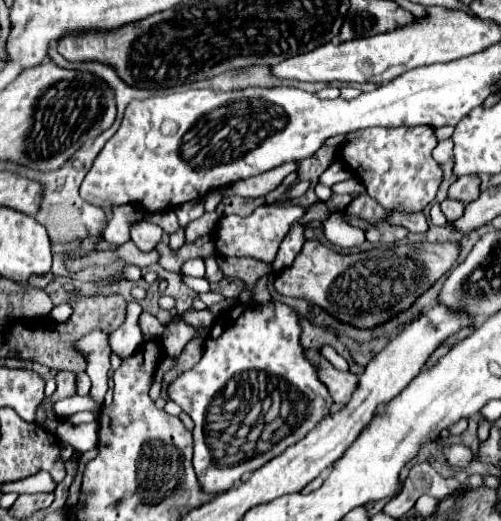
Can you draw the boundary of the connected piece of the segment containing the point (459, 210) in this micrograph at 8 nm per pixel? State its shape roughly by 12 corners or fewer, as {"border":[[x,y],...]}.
{"border":[[455,199],[441,203],[447,221],[457,221],[465,211],[465,203]]}

